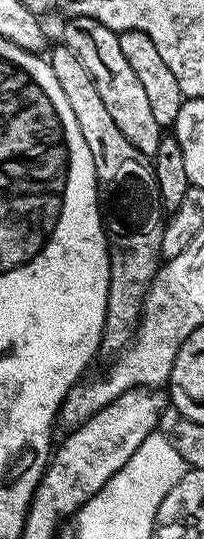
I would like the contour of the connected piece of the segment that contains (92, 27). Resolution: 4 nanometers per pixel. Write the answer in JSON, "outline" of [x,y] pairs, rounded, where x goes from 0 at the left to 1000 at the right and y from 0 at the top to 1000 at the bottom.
{"outline":[[[343,30],[328,35],[299,76],[333,89],[353,89],[353,96],[392,104],[392,119],[431,126],[431,141],[451,141],[451,156],[471,156],[471,171],[490,171],[490,180],[510,184],[549,224],[588,236],[608,252],[627,252],[637,265],[667,267],[681,282],[721,289],[755,288],[765,267],[784,267],[794,258],[804,236],[765,230],[745,200],[725,195],[725,178],[706,171],[706,156],[686,156],[667,134],[647,134],[647,119],[627,119],[608,106],[578,72],[583,58],[510,52],[510,45],[446,33]]]}

